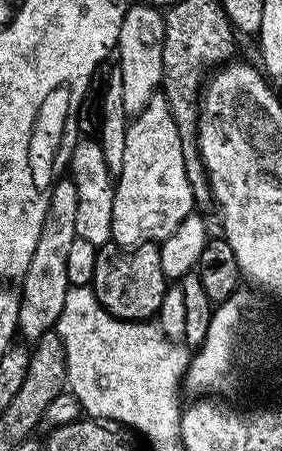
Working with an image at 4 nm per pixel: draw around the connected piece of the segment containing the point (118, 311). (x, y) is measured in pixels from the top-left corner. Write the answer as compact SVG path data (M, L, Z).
M110 242L98 247L91 287L102 306L116 320L152 321L158 315L167 289L159 266L160 253L156 243L121 248Z

